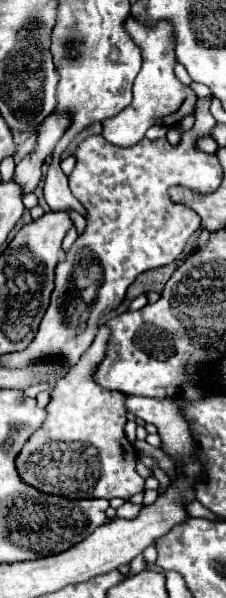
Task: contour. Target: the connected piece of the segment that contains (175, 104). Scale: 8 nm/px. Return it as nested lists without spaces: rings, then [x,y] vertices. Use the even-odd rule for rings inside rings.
[[[128,18],[124,22],[124,28],[128,30],[130,38],[142,48],[142,70],[136,76],[134,82],[134,98],[130,106],[122,110],[116,116],[102,121],[102,136],[110,143],[130,147],[145,137],[146,130],[154,124],[162,126],[174,126],[180,124],[186,116],[196,114],[198,96],[190,90],[190,86],[184,86],[174,76],[176,66],[176,32],[172,30],[172,22],[156,22],[154,26],[140,24],[136,18]]]

